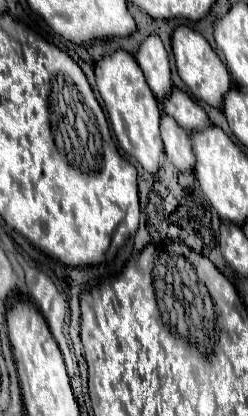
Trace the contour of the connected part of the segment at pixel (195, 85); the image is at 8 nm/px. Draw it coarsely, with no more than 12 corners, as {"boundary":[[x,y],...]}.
{"boundary":[[172,36],[178,76],[192,96],[220,108],[230,76],[206,38]]}

